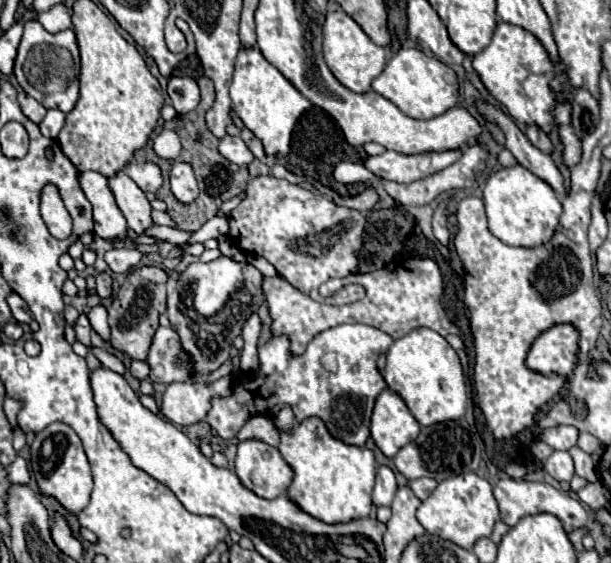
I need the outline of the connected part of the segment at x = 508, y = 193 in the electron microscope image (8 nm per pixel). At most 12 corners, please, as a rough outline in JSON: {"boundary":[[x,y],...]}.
{"boundary":[[521,164],[489,176],[489,230],[509,246],[547,244],[561,200]]}

